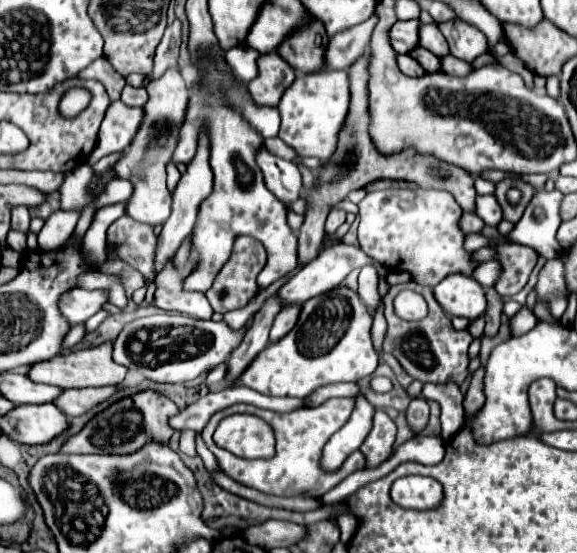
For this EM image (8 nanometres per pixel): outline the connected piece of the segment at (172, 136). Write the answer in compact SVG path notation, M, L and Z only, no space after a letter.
M176 67L168 69L160 79L152 79L146 85L148 89L148 103L144 105L146 117L142 121L142 127L132 141L132 145L126 149L126 155L120 163L116 163L118 177L126 177L134 181L134 193L128 199L128 215L140 223L148 225L164 225L170 215L170 191L166 187L166 163L172 159L172 151L176 147L178 129L184 121L186 105L190 91L186 87L186 81L182 79L180 71Z

